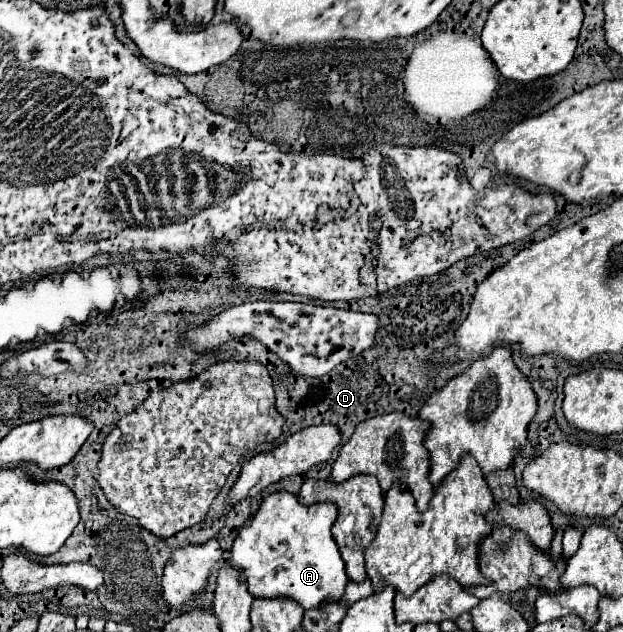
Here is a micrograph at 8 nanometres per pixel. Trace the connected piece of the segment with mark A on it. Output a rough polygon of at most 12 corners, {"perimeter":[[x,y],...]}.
{"perimeter":[[269,494],[229,562],[257,598],[339,600],[337,508]]}

